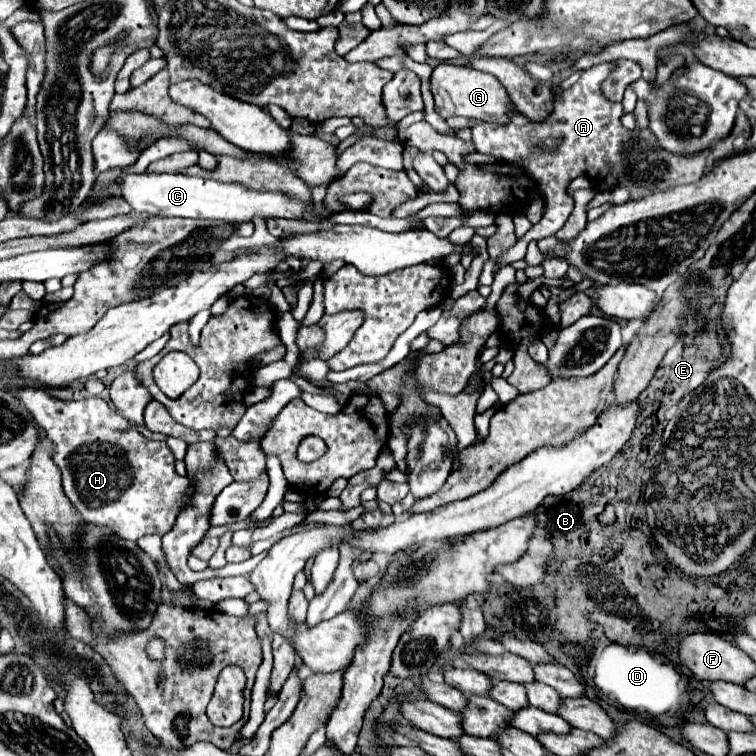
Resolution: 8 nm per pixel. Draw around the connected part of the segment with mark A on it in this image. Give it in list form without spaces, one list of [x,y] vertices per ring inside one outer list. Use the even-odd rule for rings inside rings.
[[[612,61],[594,65],[582,73],[576,85],[556,93],[552,113],[544,121],[530,121],[514,107],[508,113],[510,121],[506,125],[476,123],[472,127],[472,143],[478,153],[492,155],[502,165],[522,169],[532,177],[536,185],[540,185],[538,191],[544,197],[540,223],[534,225],[500,259],[486,261],[480,275],[480,285],[492,285],[496,263],[512,263],[524,259],[528,241],[552,237],[564,225],[564,221],[572,213],[572,199],[568,197],[566,187],[578,175],[586,175],[594,183],[594,189],[598,191],[604,187],[608,191],[612,191],[614,187],[626,187],[630,191],[630,201],[638,201],[654,191],[666,191],[670,187],[690,185],[702,177],[704,161],[712,151],[710,147],[692,155],[670,153],[658,145],[658,139],[650,129],[642,129],[642,131],[624,129],[624,125],[620,123],[620,117],[624,115],[622,103],[614,103],[606,99],[606,95],[600,89],[602,81],[606,79],[606,73],[611,72],[615,64],[616,62]],[[548,137],[560,139],[556,149],[542,145],[542,141]]]

